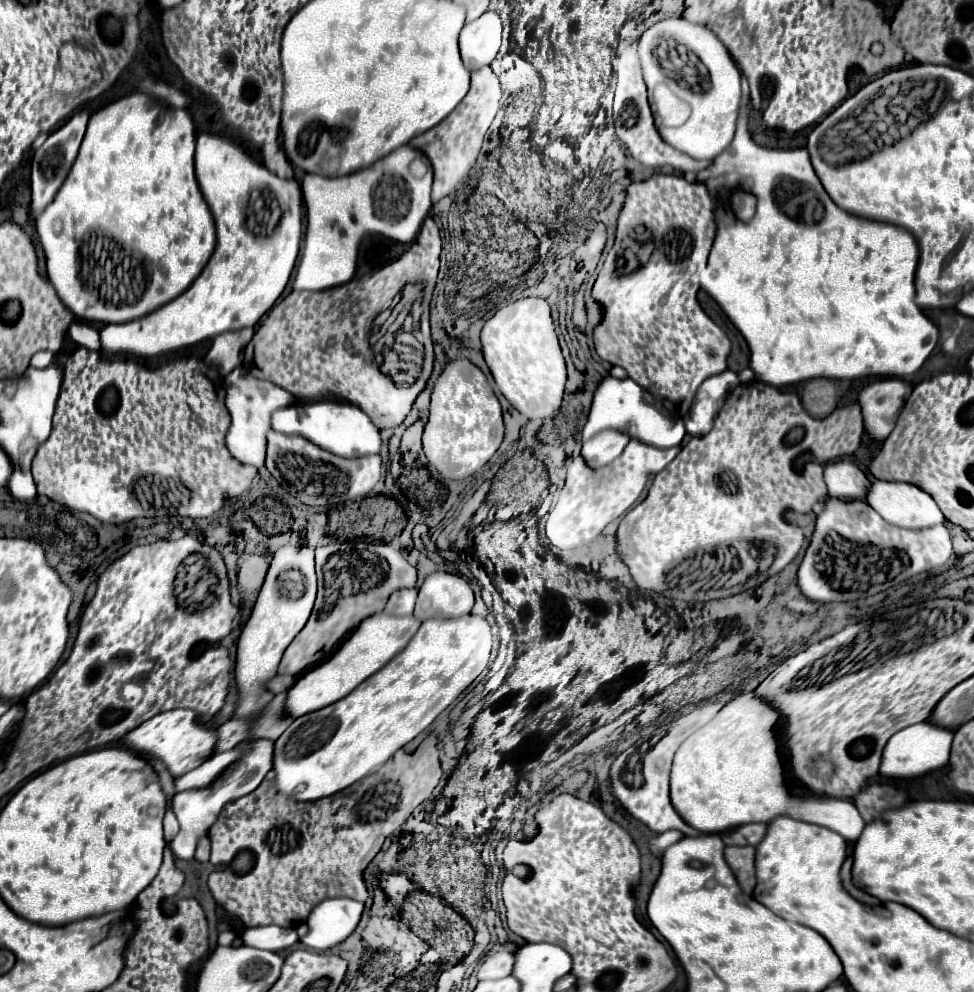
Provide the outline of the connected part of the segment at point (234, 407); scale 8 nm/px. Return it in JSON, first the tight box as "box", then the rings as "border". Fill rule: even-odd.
{"box":[224,367,294,467],"border":[[[236,367],[226,377],[224,385],[226,385],[226,407],[232,415],[232,425],[226,435],[226,445],[238,461],[250,463],[254,467],[262,467],[264,455],[266,455],[266,433],[270,431],[272,409],[290,405],[294,401],[294,397],[270,381],[260,381],[260,379],[252,377],[244,367]],[[234,377],[238,377],[238,385],[230,385],[230,381],[234,381]]]}

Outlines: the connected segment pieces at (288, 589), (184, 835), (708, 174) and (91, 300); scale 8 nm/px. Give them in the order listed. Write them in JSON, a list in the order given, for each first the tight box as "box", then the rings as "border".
[{"box":[234,545,316,717],"border":[[[286,545],[274,553],[270,563],[266,581],[260,589],[256,605],[252,609],[250,619],[246,621],[240,637],[238,637],[238,653],[236,653],[236,685],[240,693],[240,703],[234,717],[252,717],[258,715],[260,709],[274,697],[266,691],[266,681],[276,675],[278,663],[282,659],[284,649],[292,643],[292,639],[306,625],[312,605],[316,599],[316,573],[314,573],[314,549],[306,545]]]},{"box":[168,739,274,861],"border":[[[256,739],[256,741],[244,741],[242,745],[246,745],[246,757],[242,757],[242,761],[238,761],[238,765],[234,765],[234,769],[230,769],[230,773],[222,777],[222,781],[218,781],[218,785],[212,785],[210,789],[194,789],[186,793],[176,793],[172,797],[172,811],[180,823],[180,833],[168,843],[168,849],[174,861],[192,859],[198,839],[208,833],[212,823],[218,819],[222,807],[228,801],[234,801],[242,795],[252,793],[262,783],[266,773],[272,769],[272,745],[274,745],[272,741]]]},{"box":[698,75,938,387],"border":[[[742,75],[742,101],[740,101],[740,115],[736,121],[736,133],[732,143],[714,159],[714,163],[698,173],[698,181],[706,183],[710,193],[718,197],[724,191],[732,189],[744,189],[746,193],[752,193],[758,201],[756,215],[748,221],[736,221],[736,225],[718,225],[718,233],[708,257],[706,269],[700,273],[702,289],[724,309],[724,313],[730,317],[730,321],[740,329],[744,339],[748,341],[750,347],[750,369],[754,371],[754,377],[766,385],[772,387],[782,387],[782,385],[792,385],[800,383],[806,379],[814,377],[828,377],[828,379],[858,379],[858,377],[868,377],[868,375],[878,375],[878,377],[896,377],[902,379],[906,385],[914,385],[914,375],[922,367],[922,363],[928,359],[932,349],[938,343],[938,327],[918,309],[914,301],[914,273],[918,265],[918,245],[916,239],[902,227],[892,225],[892,223],[880,223],[864,217],[856,217],[838,205],[828,197],[824,191],[822,183],[818,181],[812,165],[810,165],[810,155],[806,149],[768,149],[760,147],[752,141],[750,131],[748,131],[748,81]]]},{"box":[34,93,216,323],"border":[[[134,93],[128,97],[122,97],[104,109],[96,111],[90,121],[84,135],[84,141],[80,145],[80,153],[62,185],[62,189],[56,193],[54,201],[36,215],[34,225],[40,237],[40,245],[46,255],[46,267],[48,267],[48,279],[52,281],[60,301],[78,317],[86,321],[100,321],[100,323],[128,323],[138,317],[144,317],[146,313],[152,313],[154,309],[166,305],[174,297],[182,295],[192,281],[200,275],[204,265],[208,263],[214,245],[216,245],[216,231],[214,231],[214,219],[210,213],[208,203],[204,201],[204,195],[198,187],[196,175],[194,175],[194,145],[196,145],[196,131],[192,117],[186,109],[174,109],[166,105],[162,99],[156,99],[146,93]]]}]

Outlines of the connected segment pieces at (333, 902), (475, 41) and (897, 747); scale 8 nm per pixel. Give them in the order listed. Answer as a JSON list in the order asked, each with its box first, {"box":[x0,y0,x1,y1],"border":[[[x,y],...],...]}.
[{"box":[300,897,364,951],"border":[[[348,897],[324,899],[308,915],[308,933],[300,943],[314,951],[326,951],[340,945],[358,925],[364,905]]]},{"box":[460,11,502,71],"border":[[[486,11],[478,19],[466,23],[460,31],[460,55],[468,71],[490,65],[500,49],[502,21],[498,13]]]},{"box":[880,723,952,779],"border":[[[932,723],[910,725],[892,735],[884,747],[880,773],[888,779],[916,779],[930,771],[942,769],[949,762],[952,745],[952,731],[936,727]]]}]

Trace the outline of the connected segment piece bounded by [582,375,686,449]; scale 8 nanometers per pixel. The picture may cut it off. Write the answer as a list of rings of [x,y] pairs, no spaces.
[[[612,375],[604,377],[602,383],[598,385],[596,393],[594,393],[588,421],[582,429],[582,439],[586,441],[602,429],[616,429],[616,431],[628,433],[630,437],[640,439],[646,445],[662,447],[662,449],[680,445],[680,441],[686,435],[686,429],[684,429],[680,417],[672,417],[668,411],[664,411],[662,405],[654,397],[648,397],[646,391],[638,383],[634,383],[630,377],[628,379],[616,379]]]

